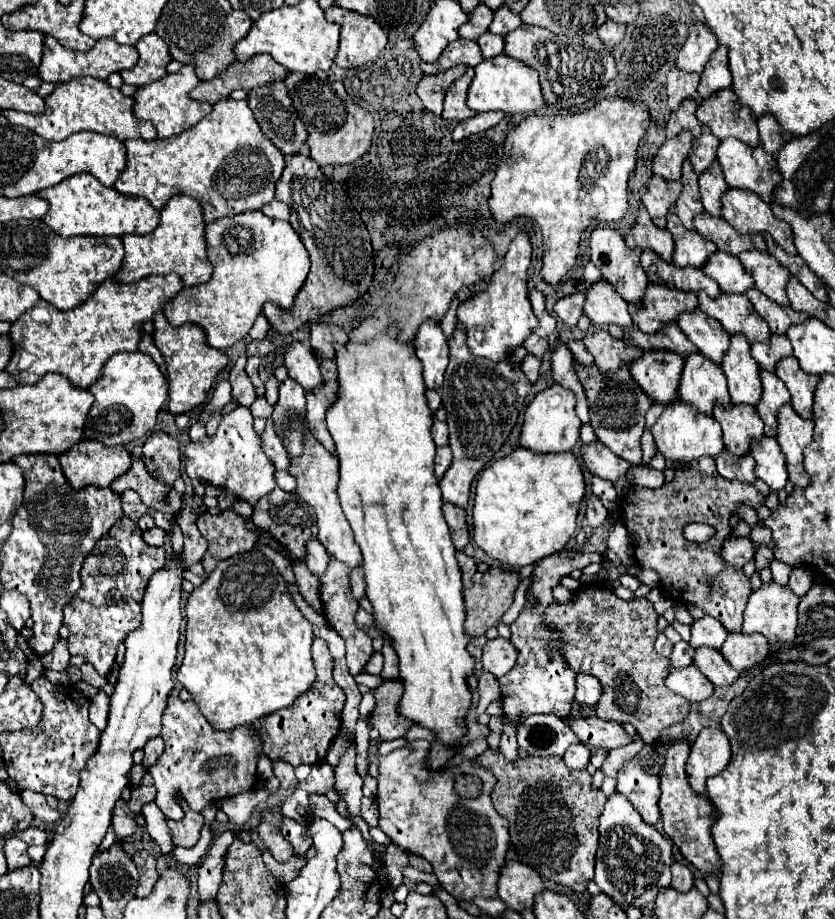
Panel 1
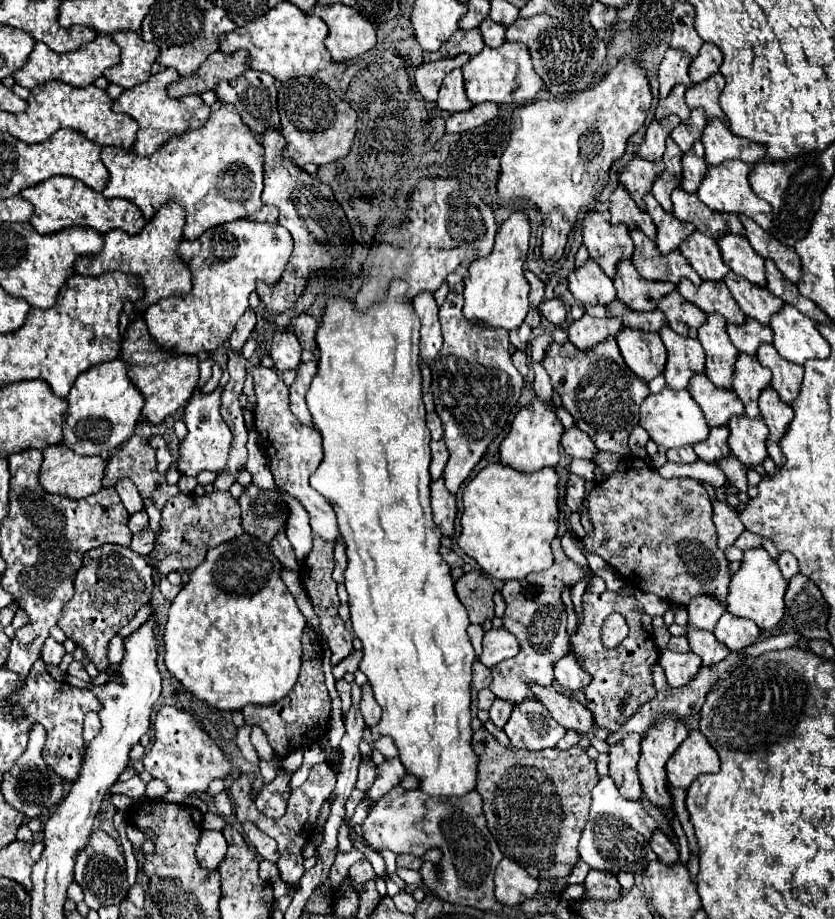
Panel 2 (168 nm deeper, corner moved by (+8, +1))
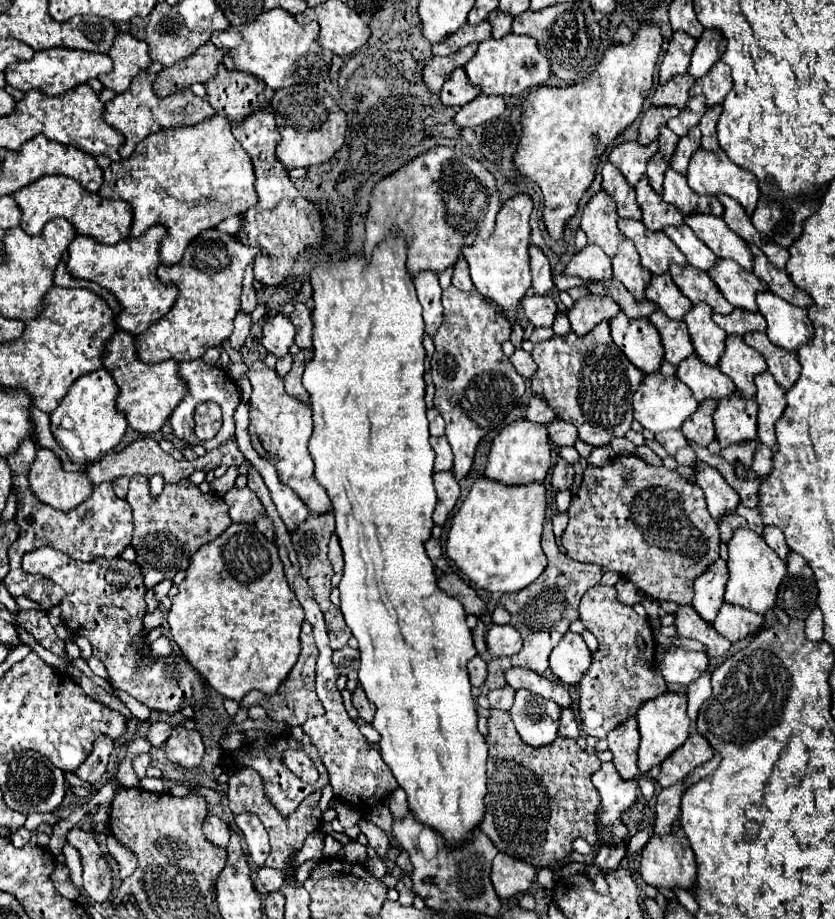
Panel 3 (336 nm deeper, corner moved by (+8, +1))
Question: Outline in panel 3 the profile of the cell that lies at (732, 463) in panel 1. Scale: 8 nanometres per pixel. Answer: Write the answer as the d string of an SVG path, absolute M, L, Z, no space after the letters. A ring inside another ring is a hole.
M704 401L696 409L696 413L684 423L682 433L688 443L696 443L700 447L708 447L714 441L714 411L716 401Z

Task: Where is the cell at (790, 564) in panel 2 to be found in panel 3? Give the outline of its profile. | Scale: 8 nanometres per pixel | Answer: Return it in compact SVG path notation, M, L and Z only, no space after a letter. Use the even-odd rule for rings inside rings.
M766 527L766 529L764 529L764 539L766 539L766 543L776 551L776 555L780 555L784 561L788 559L790 549L786 547L784 535L782 535L778 529L770 529L770 527Z

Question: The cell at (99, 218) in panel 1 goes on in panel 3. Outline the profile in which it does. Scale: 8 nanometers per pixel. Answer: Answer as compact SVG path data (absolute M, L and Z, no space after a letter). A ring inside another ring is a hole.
M48 175L42 177L34 183L30 183L24 189L18 189L12 193L14 201L22 209L22 223L20 227L28 235L38 235L44 231L44 225L56 217L64 217L74 223L76 231L80 235L90 235L96 237L102 243L118 243L130 235L132 227L132 209L124 201L112 201L112 199L102 199L98 193L88 193L84 191L78 181L64 177L64 175Z

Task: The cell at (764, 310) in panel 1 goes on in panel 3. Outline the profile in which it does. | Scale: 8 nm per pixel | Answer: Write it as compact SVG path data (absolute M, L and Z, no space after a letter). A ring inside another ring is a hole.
M718 259L716 265L708 271L712 281L718 285L722 295L740 309L750 309L752 313L758 313L756 309L756 293L768 291L768 285L760 281L754 273L742 269L734 261Z

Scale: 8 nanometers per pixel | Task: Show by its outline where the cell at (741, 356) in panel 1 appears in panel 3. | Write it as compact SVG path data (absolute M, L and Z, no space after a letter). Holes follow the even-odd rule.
M696 303L694 309L684 317L696 355L704 365L718 367L720 353L724 353L726 333L712 321L712 309L706 303Z

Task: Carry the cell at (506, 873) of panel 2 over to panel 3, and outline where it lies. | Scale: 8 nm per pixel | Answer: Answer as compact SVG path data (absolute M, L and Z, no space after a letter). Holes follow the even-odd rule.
M498 853L492 863L492 875L490 875L494 889L500 899L510 899L516 895L524 895L530 891L536 869L532 865L526 865L522 861L516 861L508 857L506 853Z

